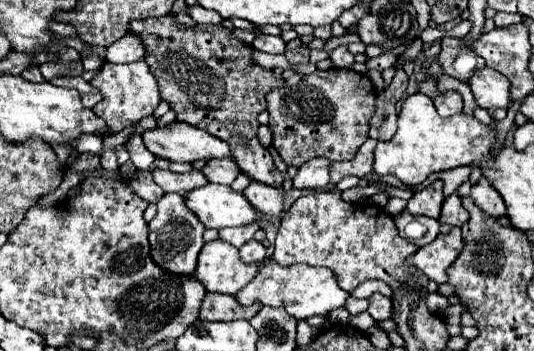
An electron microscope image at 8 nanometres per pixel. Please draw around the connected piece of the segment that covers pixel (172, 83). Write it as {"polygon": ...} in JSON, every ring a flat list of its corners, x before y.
{"polygon":[[173,16,145,18,139,22,131,22,129,30,141,34,145,50,147,50,147,54,145,54,147,64,159,82,161,98,171,104,171,108,177,114,177,120,193,124,195,128,201,128,201,130,209,132,211,136,221,138,223,142,227,142,231,146,231,152,235,154,237,164,243,172,247,172,257,182,283,190,283,174,275,168,269,150,263,148,257,138,257,128,259,128,257,116,267,108,265,96,267,96,267,92,271,92,273,86,281,88,283,80,277,80,271,70,265,70,253,62,251,46,233,38,229,28,201,26,201,24,197,24,195,28,185,28]]}

